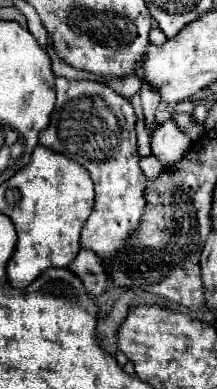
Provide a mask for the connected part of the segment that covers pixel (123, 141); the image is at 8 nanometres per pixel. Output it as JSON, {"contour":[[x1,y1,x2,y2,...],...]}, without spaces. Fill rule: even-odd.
{"contour":[[55,75,55,91,57,91,57,103,51,113,49,127,43,133,39,133,39,145,49,147,81,163,89,171,95,183,95,207,81,231,81,247,93,251,101,259,115,257,115,253,123,249,123,241,131,237,131,229,139,225,143,217,143,209,145,209,143,189,147,185,147,179,139,167,137,137,135,137,137,117,135,117,133,105,121,95,117,95,113,89,109,89,105,83,97,83,97,81,75,81,75,79]]}

